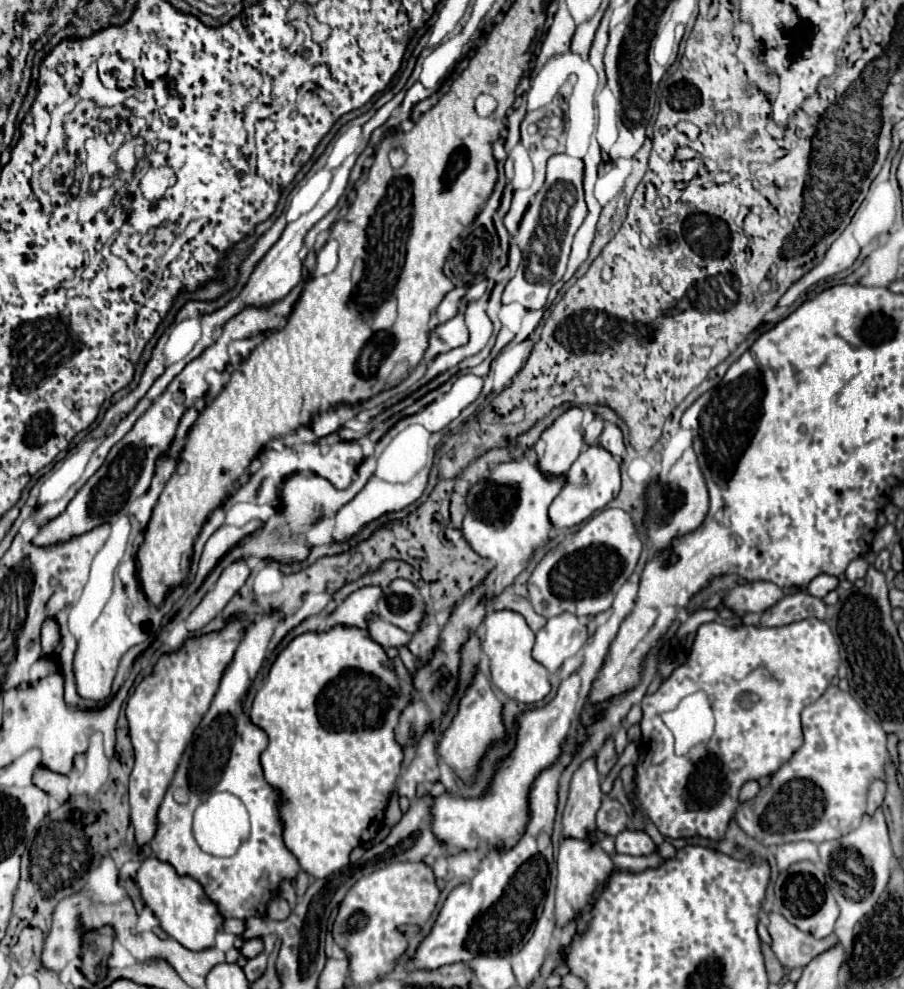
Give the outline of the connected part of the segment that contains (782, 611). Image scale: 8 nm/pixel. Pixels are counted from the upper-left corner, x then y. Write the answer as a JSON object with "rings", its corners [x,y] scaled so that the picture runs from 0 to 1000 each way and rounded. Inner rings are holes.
{"rings":[[[882,597],[871,601],[842,621],[842,633],[868,633],[875,629],[884,629],[888,625],[906,625],[913,627],[915,613],[908,605],[893,601],[890,597]]]}

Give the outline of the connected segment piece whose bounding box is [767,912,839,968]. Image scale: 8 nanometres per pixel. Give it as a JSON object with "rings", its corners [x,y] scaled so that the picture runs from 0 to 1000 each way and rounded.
{"rings":[[[851,922],[851,936],[853,944],[853,959],[864,975],[873,979],[893,977],[902,967],[924,959],[928,954],[928,946],[919,944],[910,950],[897,948],[888,944],[882,936],[873,934],[862,922]]]}

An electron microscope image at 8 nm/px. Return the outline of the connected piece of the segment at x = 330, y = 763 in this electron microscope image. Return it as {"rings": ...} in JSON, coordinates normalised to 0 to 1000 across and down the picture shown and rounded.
{"rings":[[[366,635],[362,639],[337,639],[333,643],[329,643],[326,647],[322,647],[317,651],[317,655],[306,663],[306,667],[302,669],[298,684],[291,692],[291,696],[284,700],[282,708],[280,708],[280,716],[278,716],[278,730],[282,734],[287,734],[295,746],[298,746],[298,754],[291,758],[289,762],[289,775],[291,775],[291,783],[293,789],[311,799],[311,831],[315,835],[313,839],[313,849],[315,855],[324,861],[324,866],[329,868],[331,876],[348,886],[348,888],[362,888],[364,884],[368,884],[371,880],[379,878],[386,874],[386,863],[393,855],[399,855],[404,851],[410,851],[417,841],[421,839],[421,831],[424,831],[424,819],[428,817],[428,811],[433,807],[435,795],[444,783],[444,775],[446,775],[446,754],[439,750],[437,746],[437,736],[441,732],[441,726],[448,718],[448,712],[452,710],[450,704],[444,702],[435,702],[428,694],[421,700],[421,679],[424,677],[435,677],[435,669],[428,663],[426,655],[421,651],[417,651],[406,637],[397,637],[397,635]]]}

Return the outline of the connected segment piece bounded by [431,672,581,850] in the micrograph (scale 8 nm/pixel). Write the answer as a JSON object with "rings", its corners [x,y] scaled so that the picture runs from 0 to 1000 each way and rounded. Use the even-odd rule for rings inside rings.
{"rings":[[[634,679],[621,690],[616,704],[607,712],[603,712],[601,716],[583,718],[572,726],[576,734],[572,744],[572,756],[565,762],[565,766],[561,766],[554,772],[554,779],[550,779],[550,783],[545,785],[545,793],[541,795],[539,803],[532,809],[512,809],[503,803],[483,805],[479,809],[477,815],[479,841],[486,851],[492,851],[497,857],[506,859],[525,859],[532,849],[541,849],[545,855],[556,853],[561,857],[572,853],[585,829],[583,825],[585,797],[592,785],[616,768],[621,752],[627,746],[632,730],[638,722],[640,698],[643,698],[643,684],[640,679]]]}

